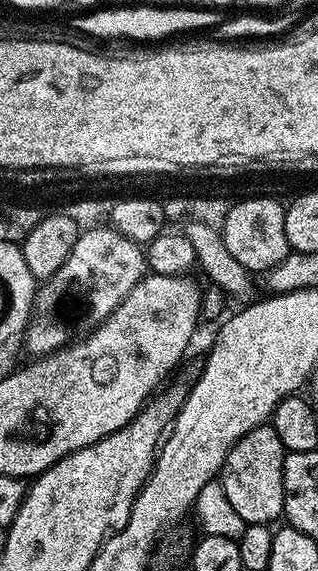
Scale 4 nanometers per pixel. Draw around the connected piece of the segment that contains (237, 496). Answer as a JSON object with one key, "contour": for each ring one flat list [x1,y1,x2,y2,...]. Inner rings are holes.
{"contour":[[269,425,245,433,245,437,241,437,241,441,237,441,237,445,233,445,221,472,221,482,225,489,225,497,229,497,229,505,233,505,233,510,243,518,244,524,265,523,271,525,274,524,275,518,278,520,282,516,285,501,283,492,284,454,281,437,277,437,277,433]]}

